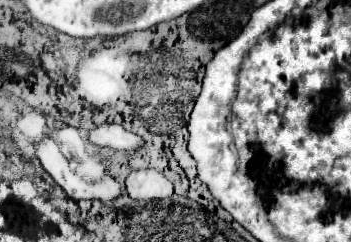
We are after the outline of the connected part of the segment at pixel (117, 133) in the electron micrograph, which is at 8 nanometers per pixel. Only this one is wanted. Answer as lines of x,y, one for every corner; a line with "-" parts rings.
99,125
91,133
91,141
97,145
107,145
107,147
113,147
117,151
127,151
127,153
137,151
139,147
145,145
145,141
139,135
127,131
121,125

